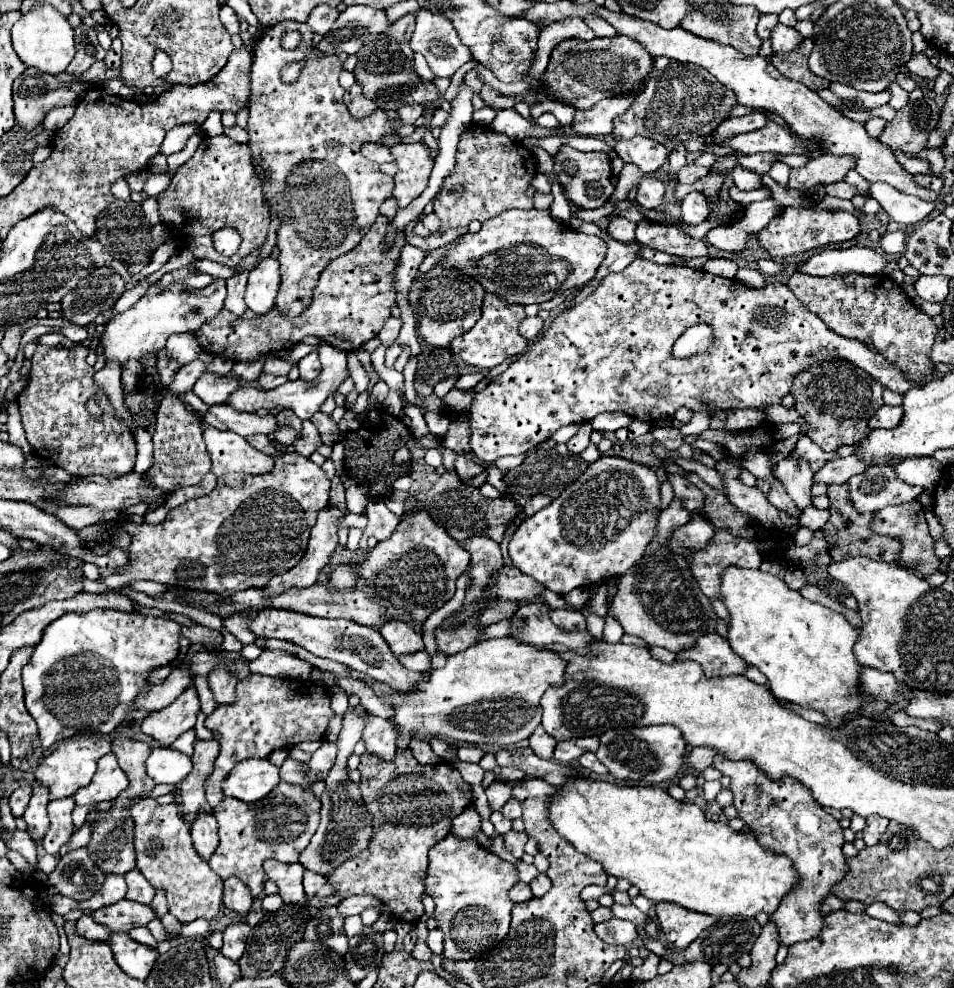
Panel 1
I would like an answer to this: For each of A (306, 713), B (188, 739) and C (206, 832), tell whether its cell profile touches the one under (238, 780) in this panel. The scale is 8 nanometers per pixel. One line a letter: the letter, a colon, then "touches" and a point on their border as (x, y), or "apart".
A: touches (233, 768)
B: apart
C: apart

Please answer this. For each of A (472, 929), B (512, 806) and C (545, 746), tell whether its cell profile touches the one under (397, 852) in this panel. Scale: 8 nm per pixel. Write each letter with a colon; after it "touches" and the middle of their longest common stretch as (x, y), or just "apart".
A: touches (428, 860)
B: apart
C: apart

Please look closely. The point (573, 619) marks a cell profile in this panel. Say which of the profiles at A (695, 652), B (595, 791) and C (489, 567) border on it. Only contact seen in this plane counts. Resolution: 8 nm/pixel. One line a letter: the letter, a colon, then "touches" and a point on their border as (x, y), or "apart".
A: apart
B: apart
C: apart

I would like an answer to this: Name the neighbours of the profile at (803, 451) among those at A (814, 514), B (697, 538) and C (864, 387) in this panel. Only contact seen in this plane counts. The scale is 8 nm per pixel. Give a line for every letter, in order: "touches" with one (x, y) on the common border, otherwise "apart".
A: apart
B: apart
C: touches (819, 446)

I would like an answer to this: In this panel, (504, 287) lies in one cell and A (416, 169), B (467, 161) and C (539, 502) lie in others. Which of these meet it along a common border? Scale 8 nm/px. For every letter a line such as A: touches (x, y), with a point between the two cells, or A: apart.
A: apart
B: touches (506, 210)
C: apart

